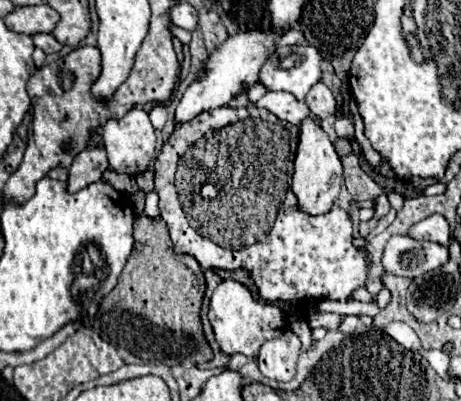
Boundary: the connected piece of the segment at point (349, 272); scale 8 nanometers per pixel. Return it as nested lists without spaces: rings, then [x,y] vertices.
[[[255,105],[238,109],[238,113],[236,109],[220,107],[214,111],[204,111],[192,121],[178,125],[156,159],[154,191],[160,195],[160,217],[168,225],[174,243],[174,253],[186,253],[196,257],[202,269],[246,269],[258,289],[260,299],[268,303],[282,301],[302,305],[296,307],[296,313],[298,317],[308,319],[308,311],[316,301],[350,301],[352,291],[366,283],[366,261],[360,249],[352,245],[354,235],[350,215],[338,205],[334,205],[324,215],[308,215],[300,211],[298,199],[294,197],[289,185],[289,191],[278,209],[258,209],[256,219],[238,219],[238,231],[212,231],[210,237],[204,237],[188,223],[174,185],[178,161],[206,133],[220,131],[236,123],[240,117],[258,117],[266,119],[268,123],[282,123],[267,112],[269,111],[258,109]]]

